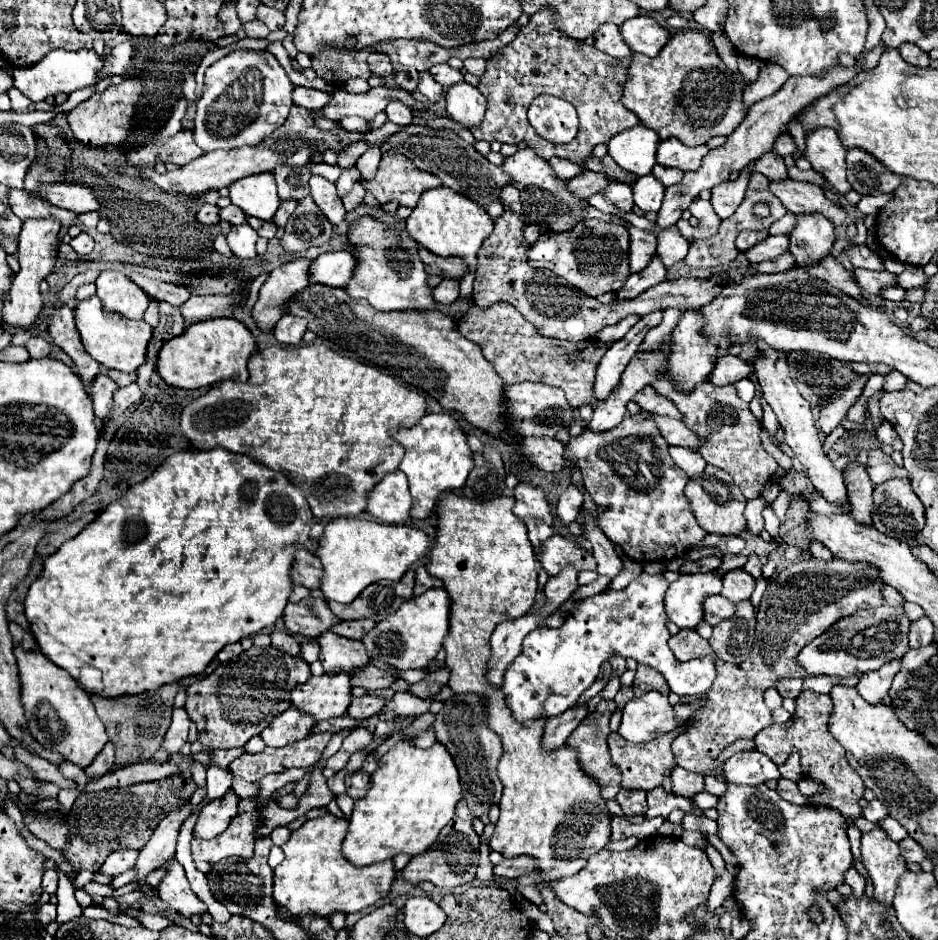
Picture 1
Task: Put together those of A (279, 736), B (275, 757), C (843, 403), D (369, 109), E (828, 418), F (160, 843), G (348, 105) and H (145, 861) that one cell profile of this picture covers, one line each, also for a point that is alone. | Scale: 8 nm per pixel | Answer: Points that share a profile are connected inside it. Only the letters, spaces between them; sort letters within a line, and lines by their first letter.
A
B
C E
D G
F H

